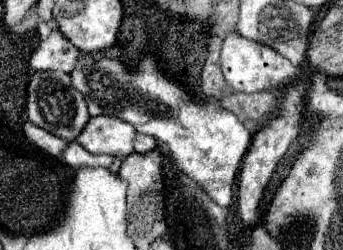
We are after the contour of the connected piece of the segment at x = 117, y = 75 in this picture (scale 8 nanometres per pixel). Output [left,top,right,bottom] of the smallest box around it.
[71,54,253,206]

